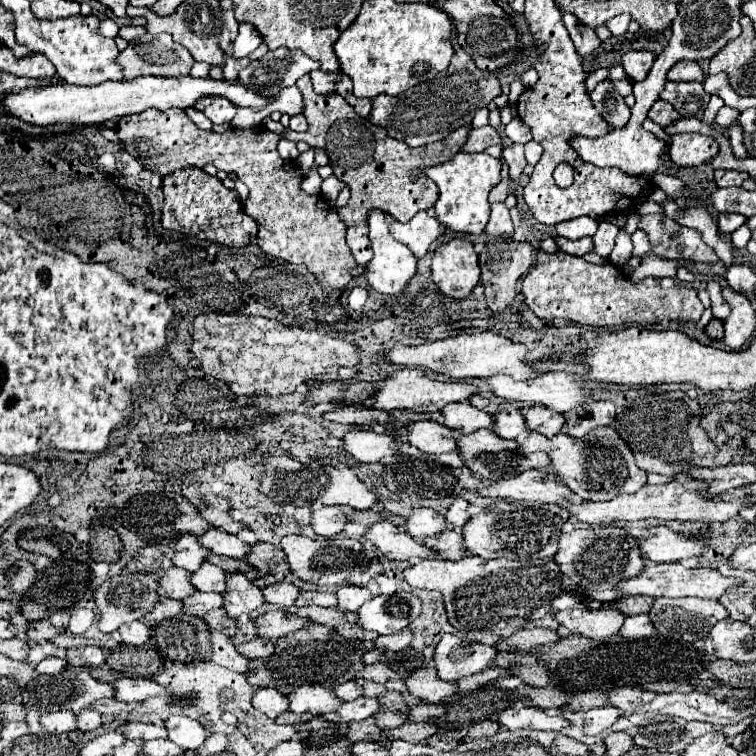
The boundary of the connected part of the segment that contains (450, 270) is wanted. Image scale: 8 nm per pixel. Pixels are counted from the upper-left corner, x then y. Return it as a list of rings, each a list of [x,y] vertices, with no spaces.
[[[451,238],[433,252],[433,282],[451,298],[467,298],[479,282],[481,268],[473,244],[465,238]]]

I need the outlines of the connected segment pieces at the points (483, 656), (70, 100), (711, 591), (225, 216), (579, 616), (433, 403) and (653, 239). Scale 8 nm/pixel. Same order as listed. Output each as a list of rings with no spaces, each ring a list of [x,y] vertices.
[[[443,634],[435,648],[437,676],[447,682],[457,682],[459,678],[481,672],[493,664],[497,658],[497,648],[481,642],[461,640],[453,634]]]
[[[139,76],[135,80],[121,82],[103,82],[97,86],[71,86],[71,84],[55,84],[45,88],[27,88],[19,94],[9,94],[3,98],[3,106],[7,114],[17,116],[29,124],[47,126],[47,124],[101,124],[107,120],[115,120],[127,114],[139,114],[147,108],[169,110],[169,108],[187,108],[193,106],[201,96],[227,96],[237,106],[251,106],[255,110],[263,108],[269,100],[245,88],[243,84],[227,82],[227,80],[211,80],[211,78],[157,78],[157,76]]]
[[[649,564],[645,570],[629,580],[621,580],[617,588],[625,590],[625,594],[635,596],[635,594],[645,594],[645,596],[667,596],[667,598],[683,598],[683,596],[697,596],[697,598],[709,598],[709,600],[719,600],[727,588],[741,586],[741,578],[731,578],[723,576],[715,568],[685,568],[681,564]]]
[[[181,168],[163,178],[163,194],[165,208],[161,224],[167,230],[183,232],[195,238],[203,238],[209,242],[219,242],[225,246],[247,246],[251,238],[257,234],[257,224],[249,218],[239,202],[239,194],[235,190],[227,190],[219,178],[209,176],[199,168]]]
[[[579,602],[569,610],[555,612],[555,618],[561,626],[569,628],[573,634],[605,640],[619,632],[619,628],[623,626],[625,614],[613,608],[591,610],[583,602]]]
[[[411,368],[411,370],[395,372],[391,378],[387,378],[385,384],[379,386],[379,390],[375,394],[375,402],[371,406],[379,408],[379,410],[409,408],[415,412],[441,412],[445,408],[445,404],[467,402],[475,394],[477,394],[477,388],[471,382],[463,382],[463,380],[439,382],[439,380],[429,378],[421,368]]]
[[[665,214],[643,216],[639,228],[649,234],[651,252],[659,258],[685,258],[701,262],[719,262],[715,250],[707,246],[701,232],[679,226]]]

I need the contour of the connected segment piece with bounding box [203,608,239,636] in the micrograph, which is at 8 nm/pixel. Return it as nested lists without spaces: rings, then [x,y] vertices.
[[[219,608],[219,610],[211,612],[211,614],[207,614],[203,620],[209,624],[211,630],[221,630],[221,632],[225,632],[229,636],[235,636],[237,630],[239,630],[237,628],[237,620],[229,618],[227,612],[225,612],[225,608]]]

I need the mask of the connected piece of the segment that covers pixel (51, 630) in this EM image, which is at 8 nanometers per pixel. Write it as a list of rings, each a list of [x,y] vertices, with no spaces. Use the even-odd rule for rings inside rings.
[[[47,620],[33,622],[33,624],[31,624],[31,628],[27,630],[29,640],[31,640],[31,642],[35,642],[35,644],[47,642],[47,640],[51,640],[51,638],[53,638],[53,636],[57,636],[57,634],[59,634],[59,632],[57,632],[57,628],[55,628],[51,622],[47,622]]]

